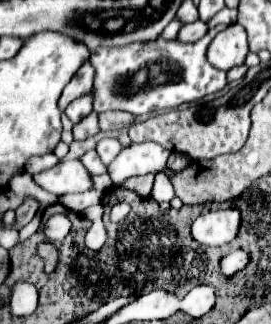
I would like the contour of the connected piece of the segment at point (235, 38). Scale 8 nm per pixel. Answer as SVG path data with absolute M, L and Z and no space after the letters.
M233 23L225 31L221 31L207 49L207 61L223 71L229 71L231 67L243 65L247 55L247 35L241 25Z

